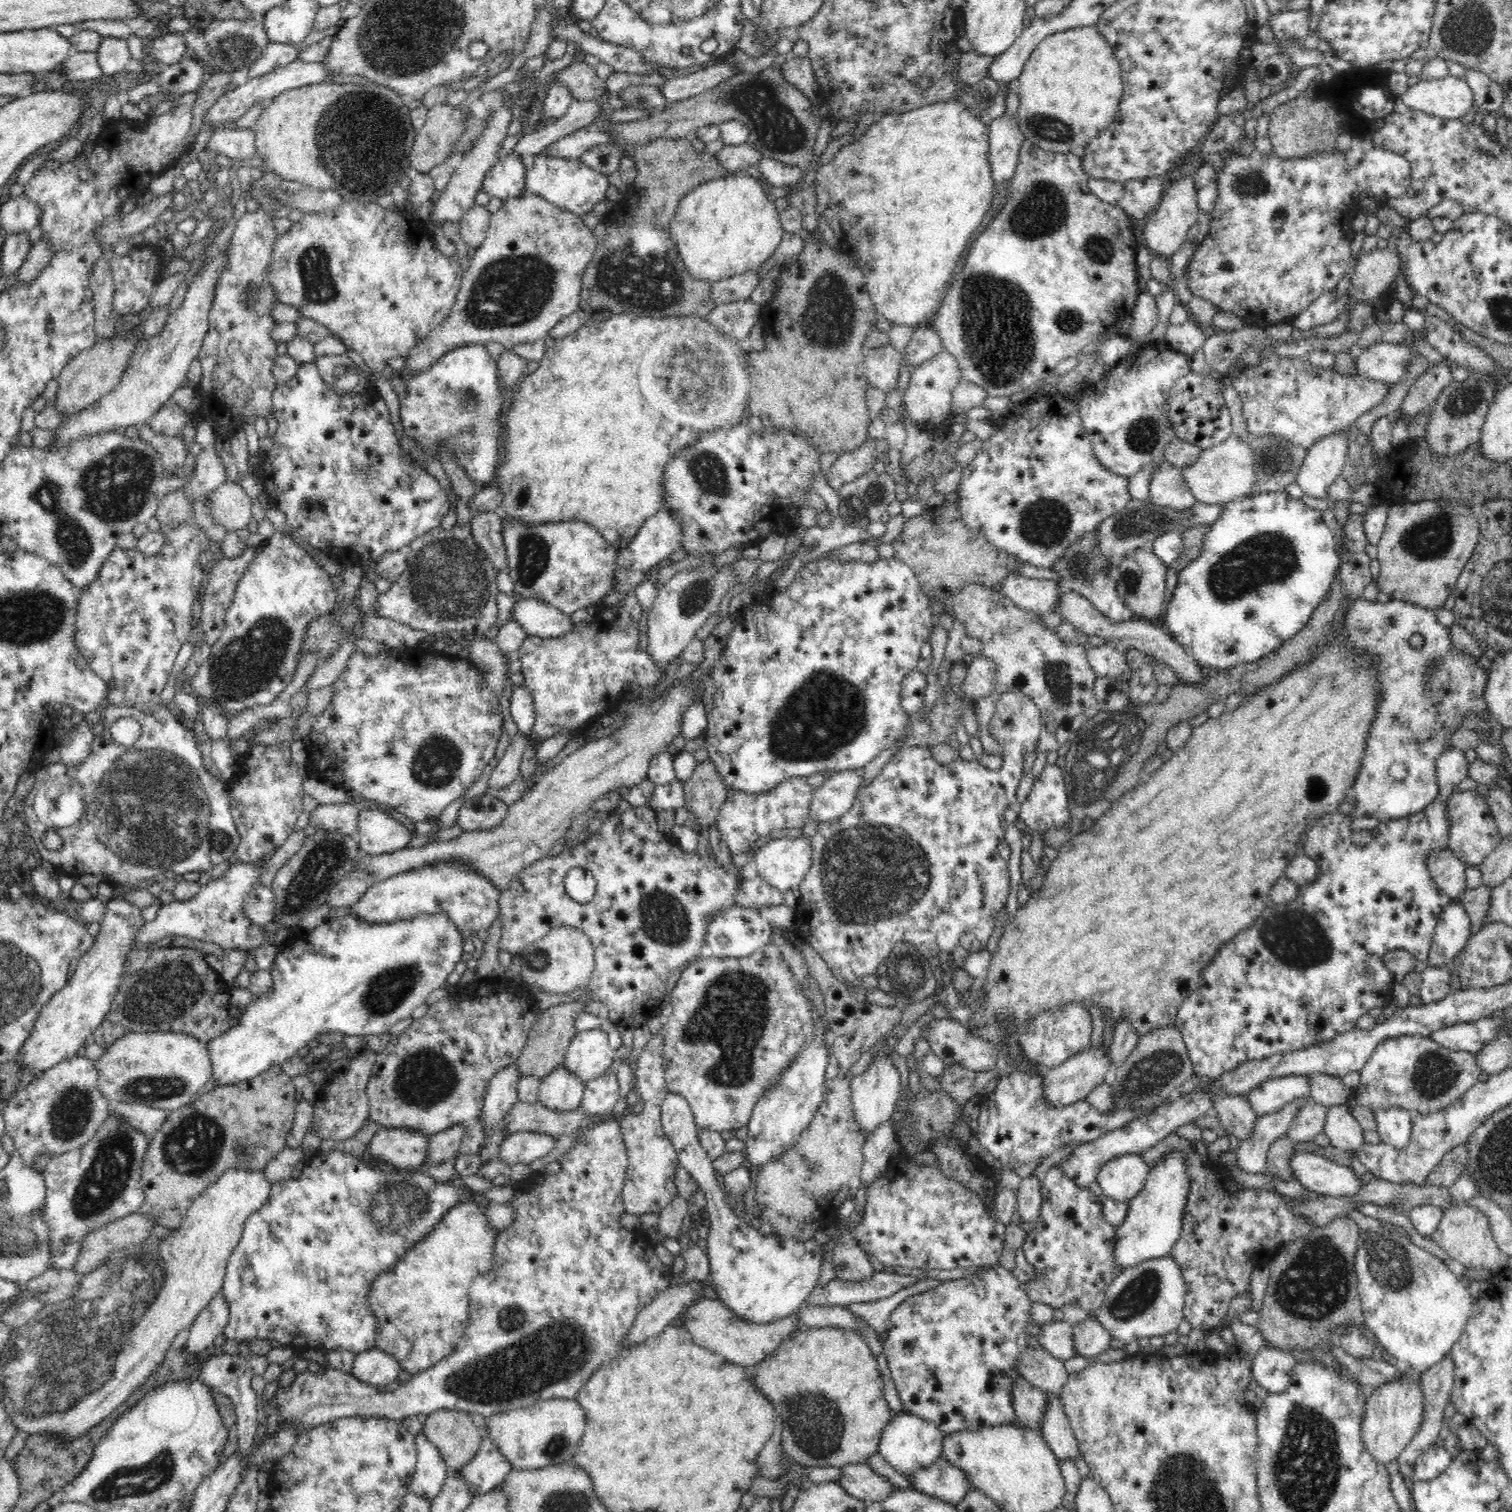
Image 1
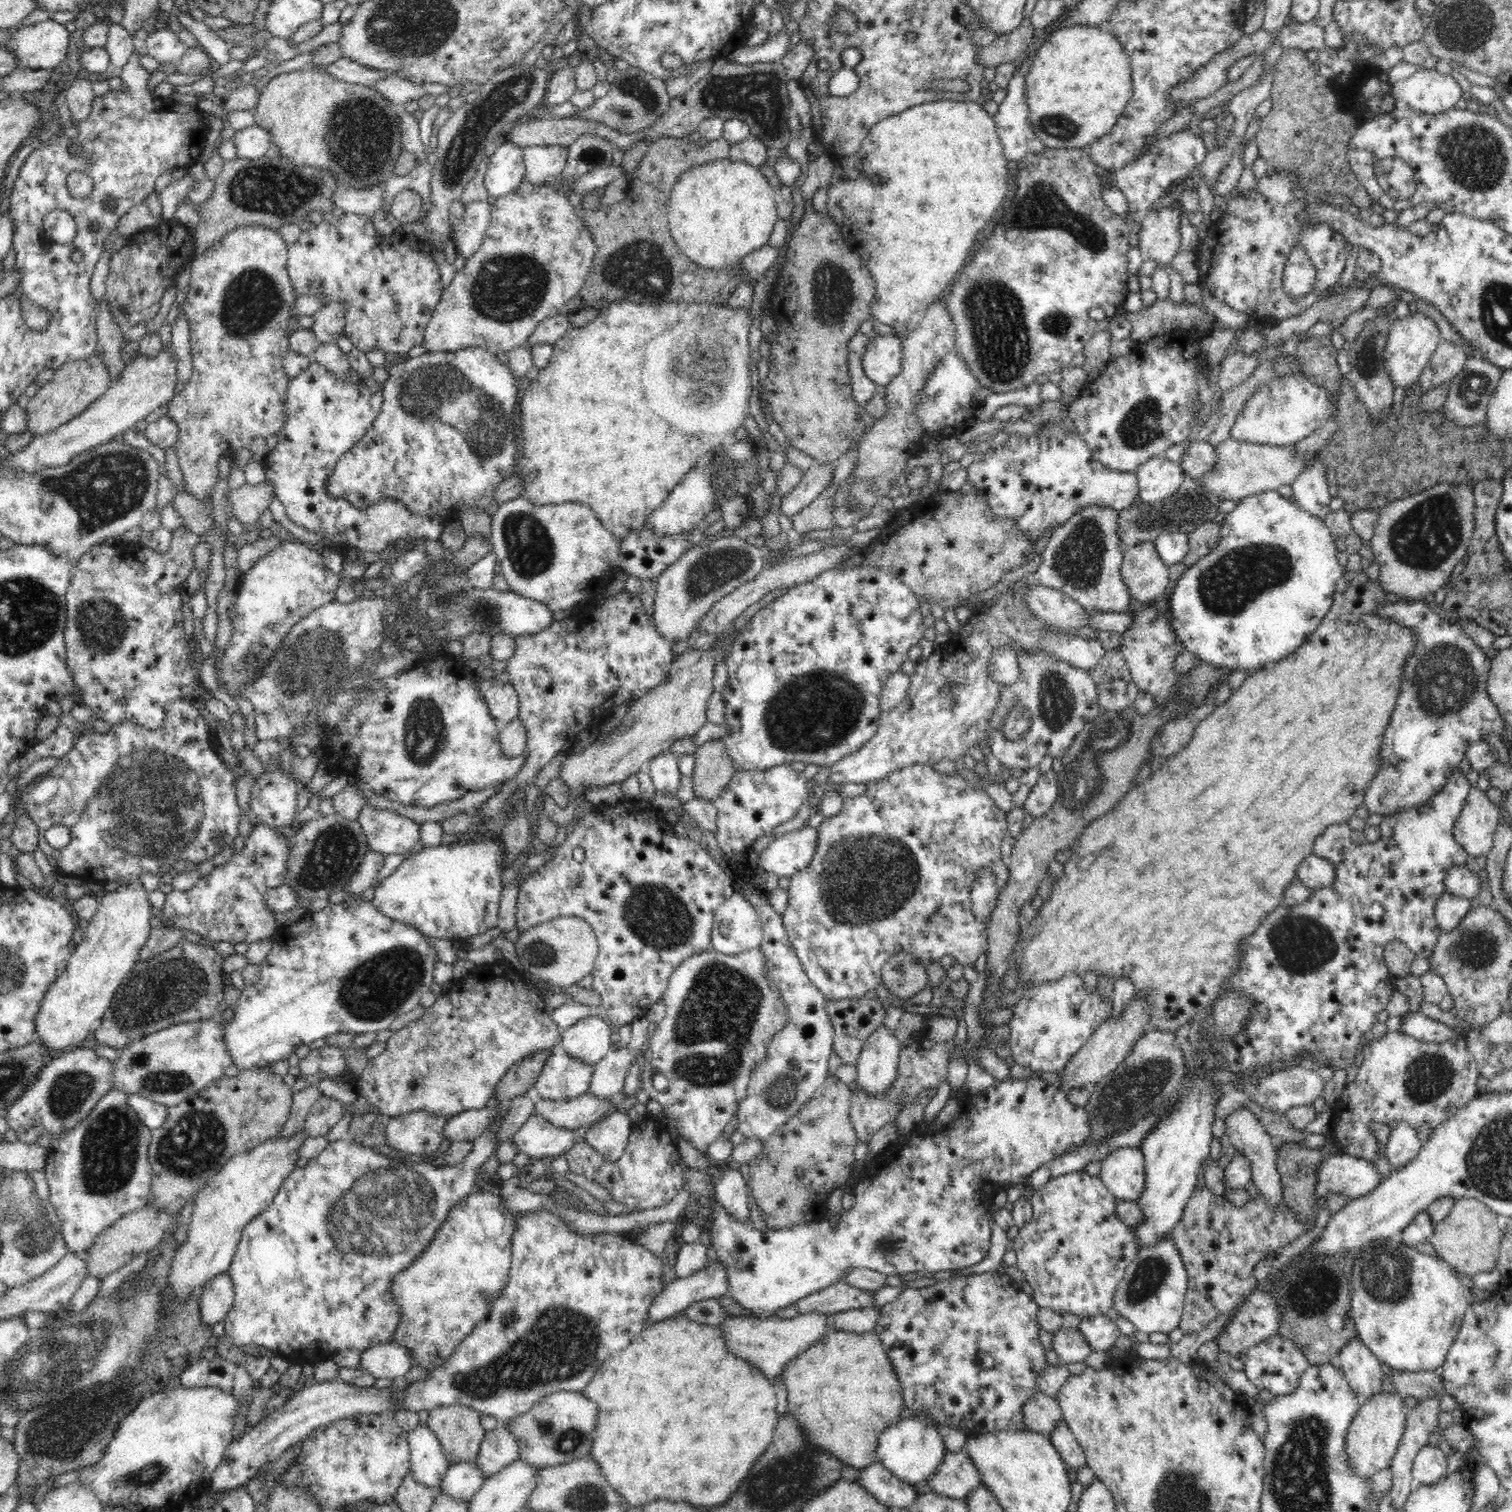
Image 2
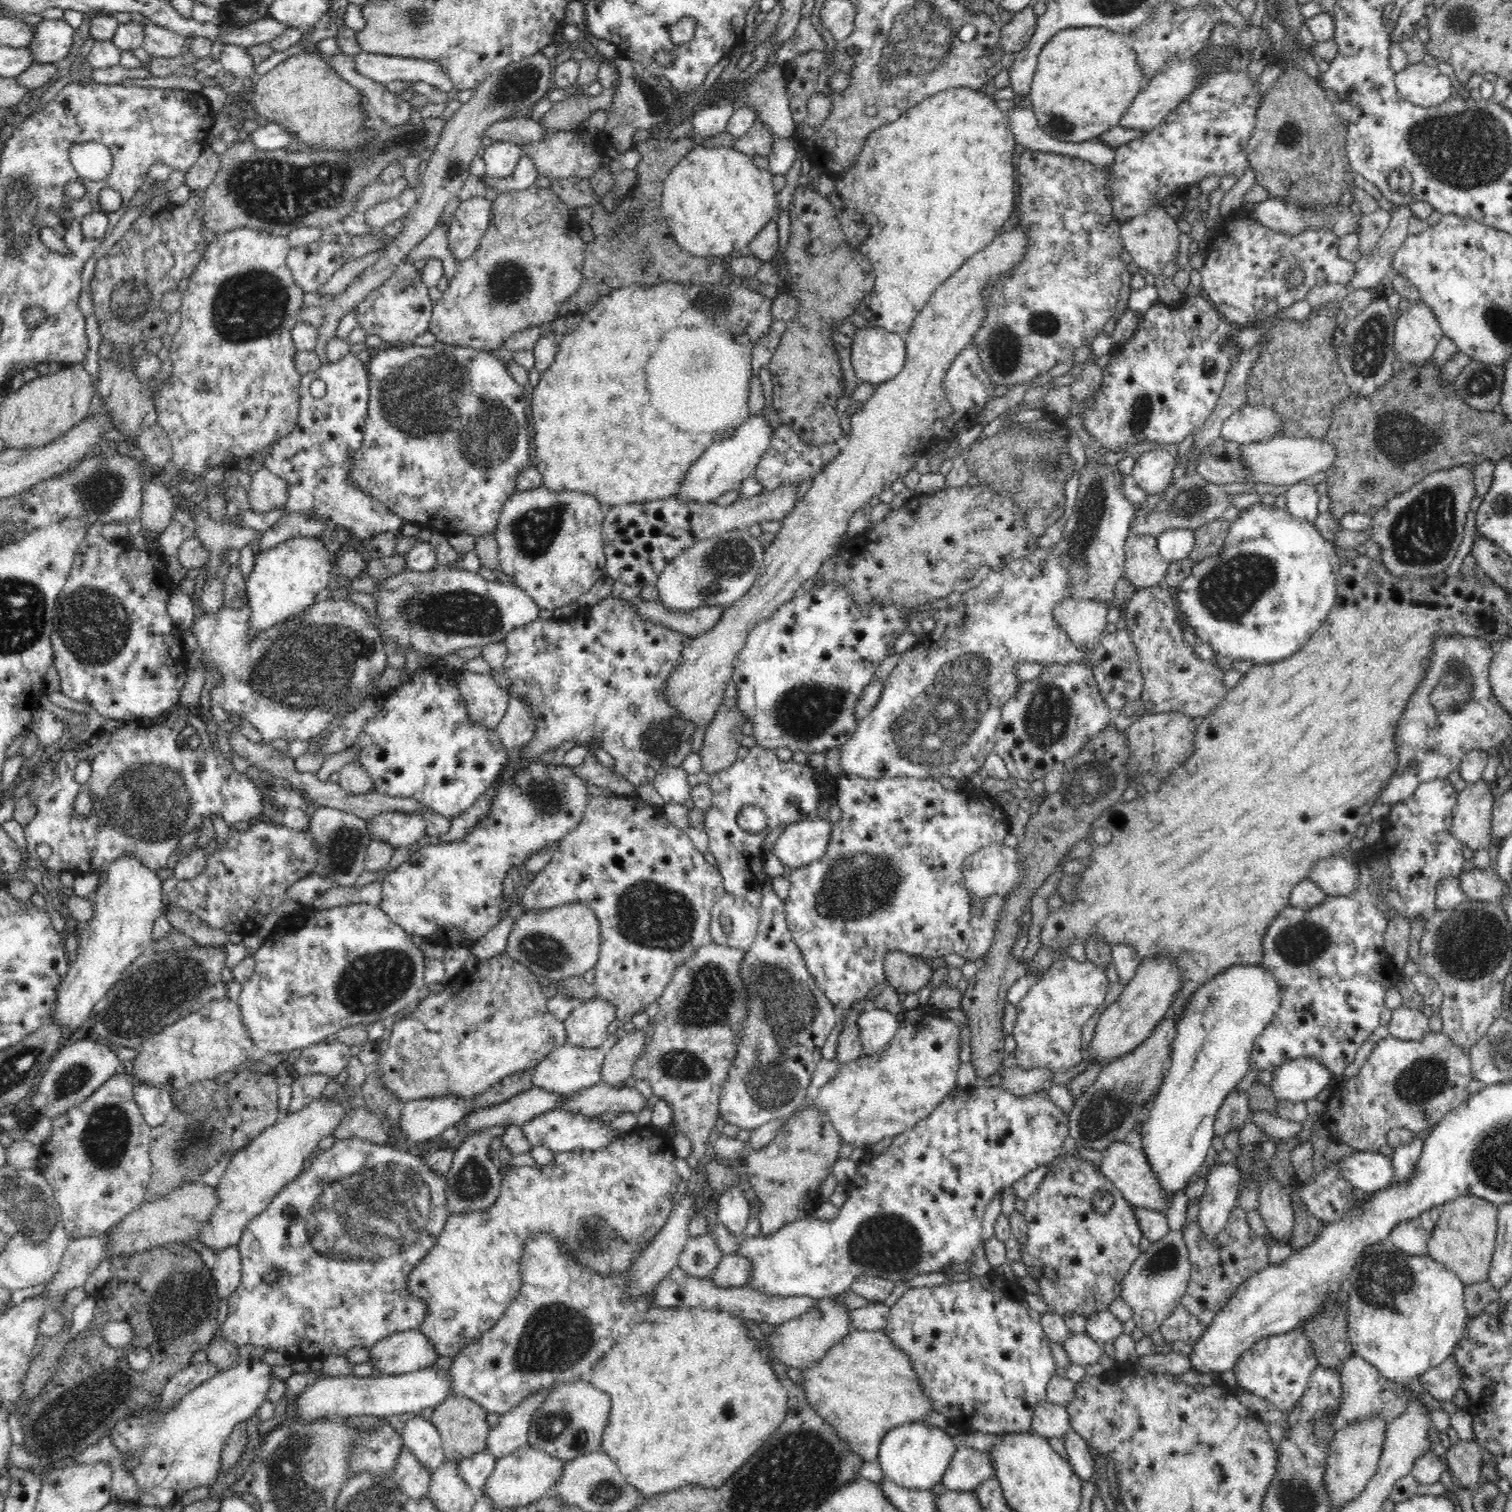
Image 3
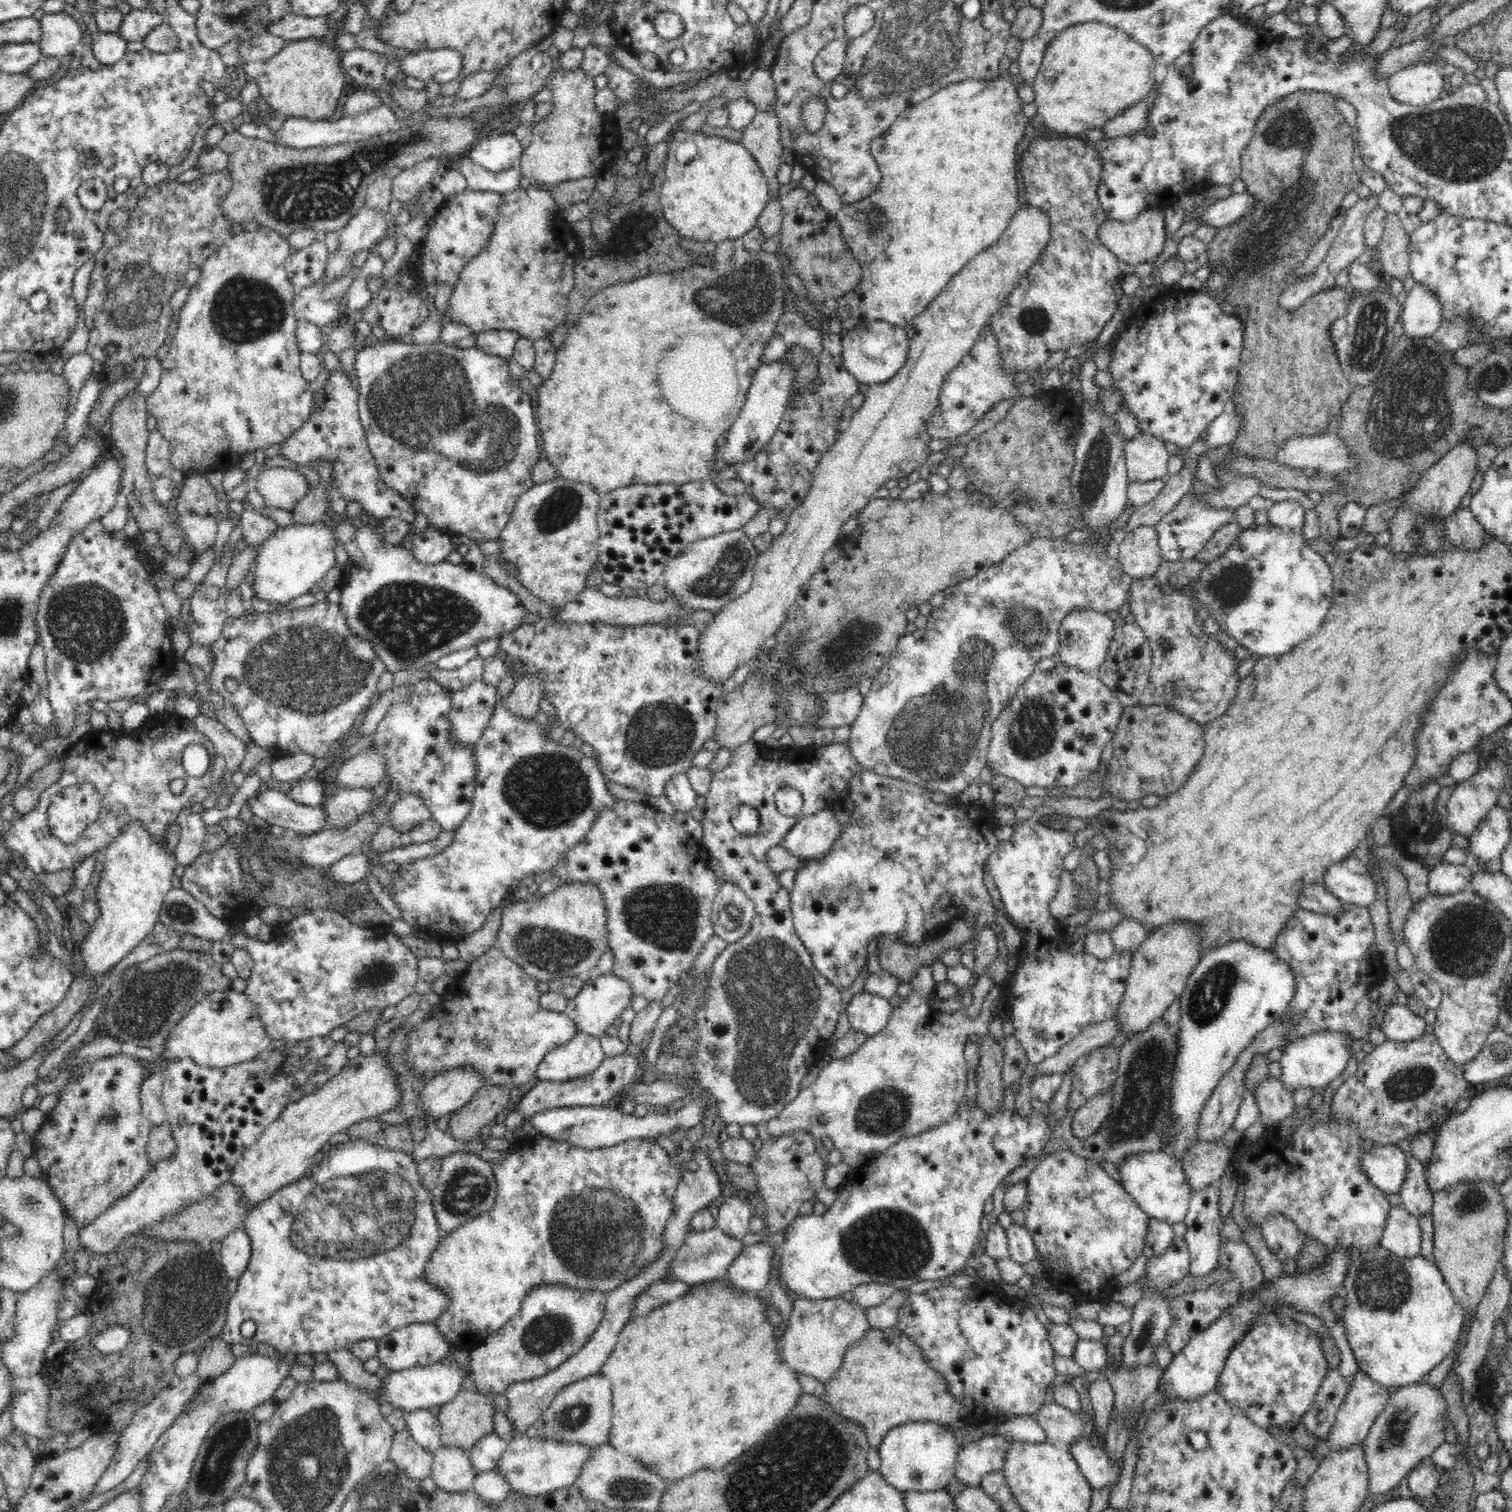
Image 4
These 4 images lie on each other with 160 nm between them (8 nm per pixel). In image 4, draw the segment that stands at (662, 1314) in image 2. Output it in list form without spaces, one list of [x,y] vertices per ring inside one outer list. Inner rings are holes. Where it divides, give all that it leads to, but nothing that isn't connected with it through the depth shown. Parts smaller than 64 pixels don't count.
[[[759,1238],[756,1244],[746,1245],[736,1256],[726,1278],[742,1291],[749,1291],[752,1294],[766,1293],[772,1276],[772,1260],[774,1248]]]

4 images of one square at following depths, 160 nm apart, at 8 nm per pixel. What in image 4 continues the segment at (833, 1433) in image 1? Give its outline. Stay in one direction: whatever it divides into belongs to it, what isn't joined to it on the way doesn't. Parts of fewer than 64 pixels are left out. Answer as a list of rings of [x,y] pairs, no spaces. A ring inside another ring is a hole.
[[[898,1327],[871,1329],[863,1340],[844,1354],[842,1363],[837,1376],[825,1384],[827,1393],[821,1398],[841,1418],[858,1421],[864,1427],[864,1435],[870,1448],[879,1449],[888,1432],[901,1424],[932,1421],[947,1425],[952,1430],[967,1426],[963,1421],[966,1416],[964,1405],[950,1393],[941,1373],[931,1368],[924,1359],[922,1350],[906,1334],[902,1334]]]

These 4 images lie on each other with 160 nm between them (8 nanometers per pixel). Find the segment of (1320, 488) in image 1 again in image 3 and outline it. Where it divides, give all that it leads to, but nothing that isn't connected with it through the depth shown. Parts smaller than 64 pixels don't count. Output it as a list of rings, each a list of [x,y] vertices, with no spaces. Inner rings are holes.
[[[1309,480],[1290,486],[1285,497],[1285,509],[1292,518],[1313,522],[1320,514],[1318,512],[1320,496],[1317,494],[1315,486]]]

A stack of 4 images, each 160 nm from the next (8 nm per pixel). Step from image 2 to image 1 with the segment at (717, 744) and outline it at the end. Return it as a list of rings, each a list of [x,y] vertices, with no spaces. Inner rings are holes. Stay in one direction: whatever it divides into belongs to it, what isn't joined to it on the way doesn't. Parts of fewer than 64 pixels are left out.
[[[710,758],[700,761],[692,776],[683,782],[685,807],[694,815],[694,830],[700,836],[717,824],[717,816],[727,797],[728,787]]]

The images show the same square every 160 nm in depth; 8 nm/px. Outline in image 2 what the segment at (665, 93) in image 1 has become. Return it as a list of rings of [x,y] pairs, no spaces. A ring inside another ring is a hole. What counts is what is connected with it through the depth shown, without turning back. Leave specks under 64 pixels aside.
[[[783,28],[776,36],[770,36],[762,44],[748,47],[747,45],[734,49],[726,59],[732,63],[744,66],[758,63],[774,63],[788,52],[790,34]]]

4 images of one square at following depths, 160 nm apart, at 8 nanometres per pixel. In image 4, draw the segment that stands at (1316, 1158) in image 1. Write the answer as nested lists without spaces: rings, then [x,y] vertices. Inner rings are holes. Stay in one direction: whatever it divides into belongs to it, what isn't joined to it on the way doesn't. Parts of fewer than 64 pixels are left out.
[[[1396,1144],[1377,1145],[1360,1156],[1370,1182],[1386,1194],[1398,1194],[1406,1176],[1406,1153]]]

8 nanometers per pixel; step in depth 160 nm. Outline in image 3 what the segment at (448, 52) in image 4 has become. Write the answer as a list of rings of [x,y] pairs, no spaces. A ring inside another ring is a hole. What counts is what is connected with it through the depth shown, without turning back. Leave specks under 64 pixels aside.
[[[360,51],[354,58],[356,64],[354,69],[362,76],[366,76],[378,83],[388,84],[393,80],[402,80],[406,82],[418,82],[422,80],[427,85],[435,86],[442,92],[450,92],[453,90],[452,81],[446,73],[446,69],[438,63],[438,61],[424,61],[418,58],[412,57],[397,57],[376,53],[366,53],[366,51]]]

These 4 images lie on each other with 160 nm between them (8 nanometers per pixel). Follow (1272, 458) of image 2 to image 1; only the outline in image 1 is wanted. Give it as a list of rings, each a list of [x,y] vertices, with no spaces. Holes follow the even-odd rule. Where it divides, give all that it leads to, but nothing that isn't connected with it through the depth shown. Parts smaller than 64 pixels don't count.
[[[1232,433],[1219,445],[1202,450],[1194,464],[1180,469],[1182,469],[1182,476],[1196,498],[1196,502],[1222,505],[1252,493],[1257,482],[1254,466],[1256,466],[1256,453],[1254,453],[1252,445],[1248,445],[1239,436]]]

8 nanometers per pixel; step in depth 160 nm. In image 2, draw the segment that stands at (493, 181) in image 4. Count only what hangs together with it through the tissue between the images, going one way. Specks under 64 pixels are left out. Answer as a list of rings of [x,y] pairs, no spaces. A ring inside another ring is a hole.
[[[530,146],[523,148],[525,164],[524,182],[547,186],[552,178],[557,178],[564,170],[568,159],[568,147]]]

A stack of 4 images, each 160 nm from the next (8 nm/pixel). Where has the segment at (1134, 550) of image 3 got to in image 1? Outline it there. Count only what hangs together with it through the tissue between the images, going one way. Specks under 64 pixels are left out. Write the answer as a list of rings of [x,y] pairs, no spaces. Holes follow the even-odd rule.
[[[1138,548],[1136,552],[1127,554],[1123,563],[1117,566],[1117,591],[1126,606],[1132,611],[1134,618],[1155,622],[1162,614],[1166,578],[1169,567],[1166,566],[1151,549]]]

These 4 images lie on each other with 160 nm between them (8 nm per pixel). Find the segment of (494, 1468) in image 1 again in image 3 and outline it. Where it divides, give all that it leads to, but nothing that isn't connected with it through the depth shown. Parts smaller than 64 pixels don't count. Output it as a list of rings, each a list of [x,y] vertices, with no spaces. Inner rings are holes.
[[[552,1387],[540,1389],[535,1393],[528,1393],[518,1406],[508,1409],[501,1415],[499,1423],[488,1432],[486,1450],[490,1451],[496,1460],[506,1453],[516,1451],[526,1446],[529,1438],[529,1428],[532,1414],[546,1402]]]

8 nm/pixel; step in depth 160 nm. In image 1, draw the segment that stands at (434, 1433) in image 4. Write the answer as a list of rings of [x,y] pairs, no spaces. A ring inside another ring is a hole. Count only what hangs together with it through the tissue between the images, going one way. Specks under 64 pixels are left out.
[[[423,1432],[416,1437],[417,1463],[413,1472],[411,1489],[431,1501],[442,1488],[448,1475],[447,1464],[440,1451]]]

